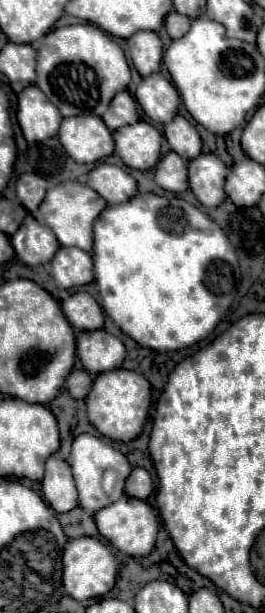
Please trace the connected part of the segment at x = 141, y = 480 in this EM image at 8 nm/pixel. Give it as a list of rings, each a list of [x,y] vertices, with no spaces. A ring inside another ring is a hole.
[[[136,467],[132,471],[132,475],[128,477],[128,483],[126,483],[126,495],[130,497],[136,497],[136,499],[148,499],[148,495],[154,491],[154,483],[152,483],[152,477],[146,469],[142,467]]]

